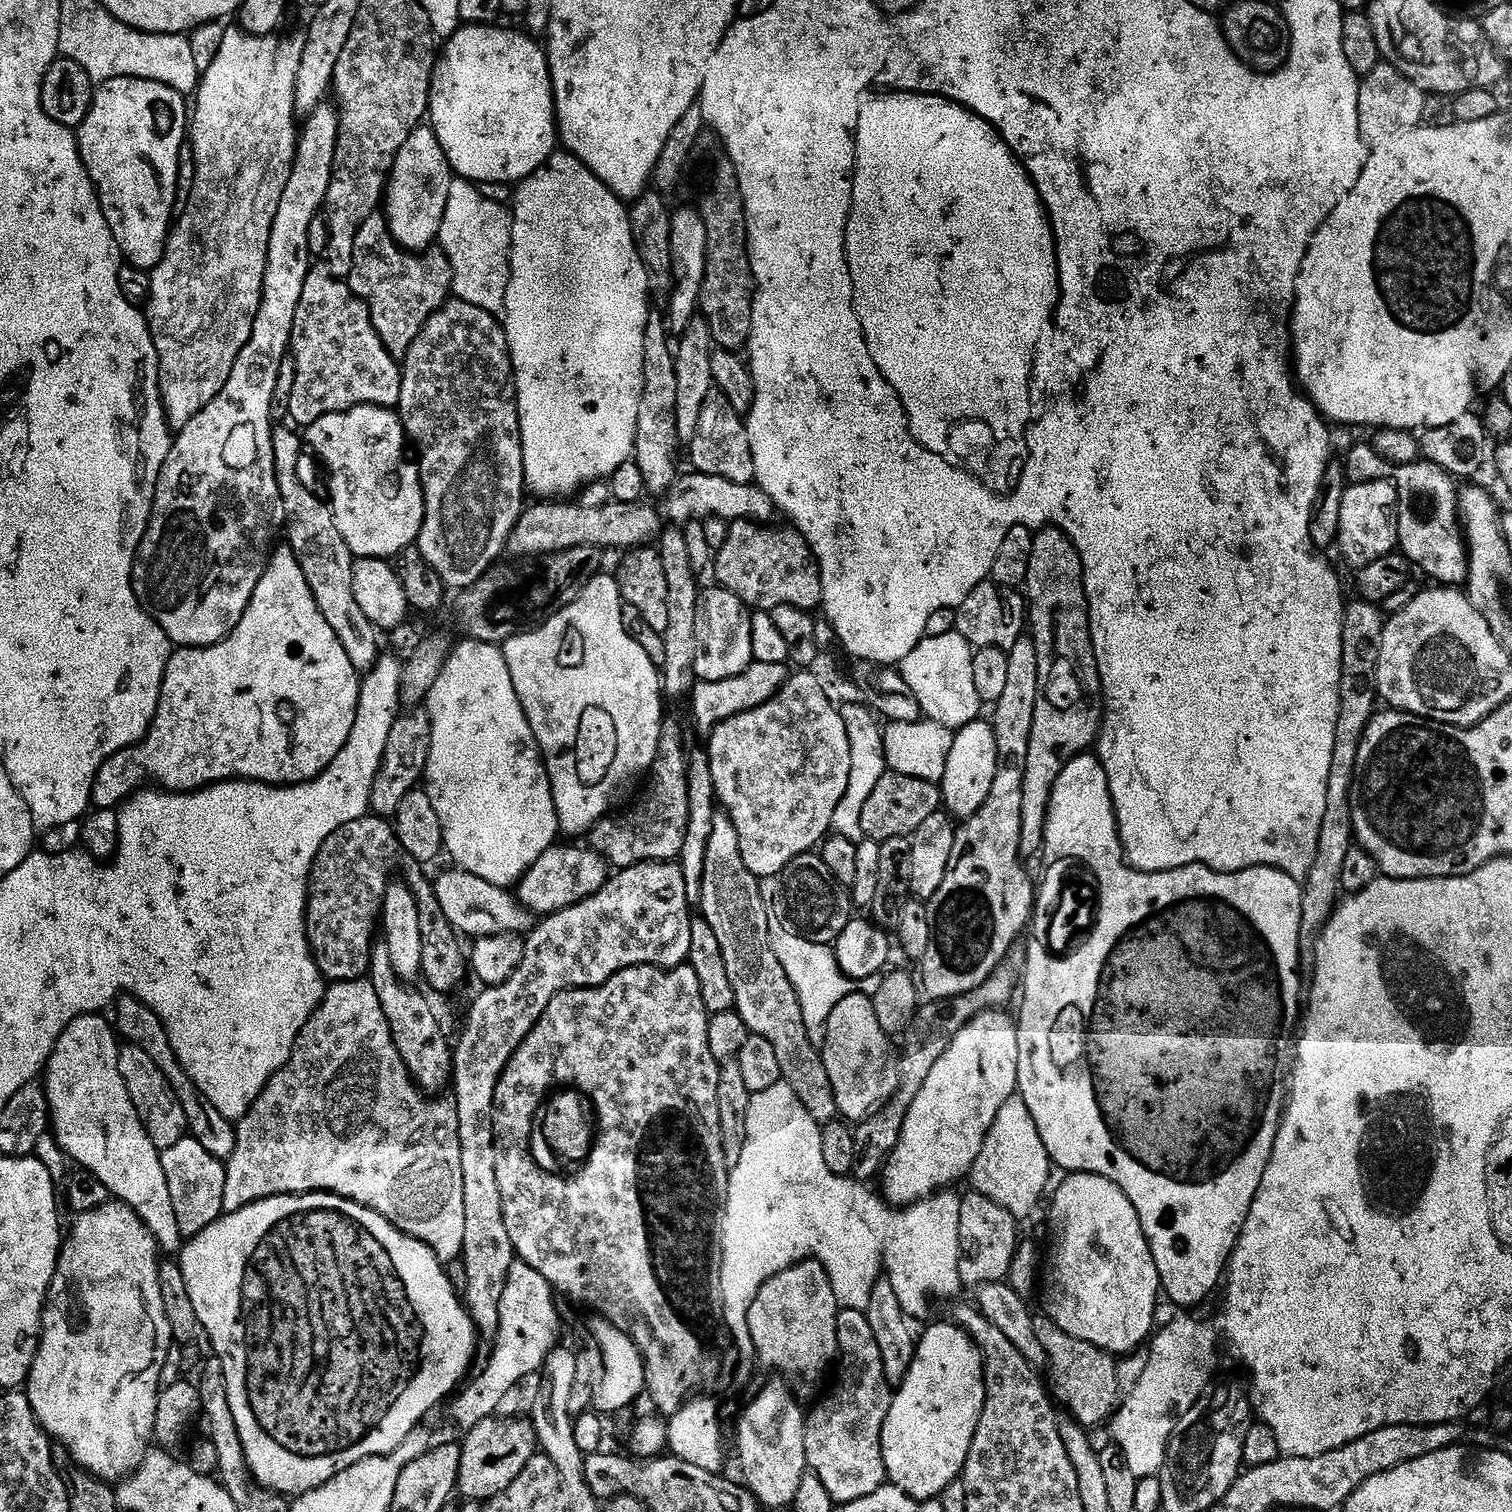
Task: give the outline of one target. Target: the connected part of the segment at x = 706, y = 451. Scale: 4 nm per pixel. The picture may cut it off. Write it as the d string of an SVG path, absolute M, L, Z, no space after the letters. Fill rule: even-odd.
M713 390L702 406L702 418L698 418L698 430L690 445L692 468L707 476L726 478L730 482L751 484L754 474L754 454L750 450L750 438L745 417L739 416L719 390Z

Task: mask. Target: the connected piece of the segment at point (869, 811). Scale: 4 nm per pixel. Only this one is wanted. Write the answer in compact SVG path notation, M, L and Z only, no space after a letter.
M888 770L866 802L862 812L862 830L867 839L877 842L899 836L910 838L918 830L918 826L922 826L922 822L930 818L930 814L941 811L941 808L942 792L935 783Z

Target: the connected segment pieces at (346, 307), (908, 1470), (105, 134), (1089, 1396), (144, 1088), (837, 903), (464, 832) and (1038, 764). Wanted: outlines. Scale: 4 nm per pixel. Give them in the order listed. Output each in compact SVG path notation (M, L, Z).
M327 263L317 264L320 264L317 268L316 265L309 267L294 318L290 355L296 359L296 377L288 403L291 423L307 426L318 422L318 418L326 414L345 412L363 404L395 409L400 403L401 365L388 353L382 338L376 333L376 327L372 325L372 316L363 300L359 300L352 293L352 287L347 282L332 274Z
M932 1324L923 1329L918 1340L916 1360L895 1393L880 1443L884 1448L888 1480L912 1499L935 1501L961 1479L972 1449L972 1439L976 1436L976 1427L980 1424L980 1415L984 1412L984 1362L980 1345L959 1324Z
M127 76L126 78L114 78L113 80L103 81L95 89L93 102L89 108L89 113L78 127L78 143L80 146L80 157L90 174L93 184L96 185L96 193L100 196L100 205L104 211L106 222L114 234L114 238L120 247L120 255L131 267L151 270L157 268L162 262L164 251L168 245L168 233L172 230L174 223L174 213L177 211L176 203L176 183L178 182L178 170L180 169L180 147L186 142L186 133L190 128L190 108L184 105L185 97L179 92L175 92L170 86L162 82L153 80L143 80Z
M1047 1318L1039 1321L1037 1329L1047 1348L1054 1380L1064 1380L1059 1391L1068 1398L1075 1414L1073 1416L1075 1421L1086 1428L1096 1426L1104 1420L1109 1421L1115 1415L1122 1400L1117 1357L1110 1352L1104 1352L1090 1342L1073 1340L1055 1322Z
M124 1046L120 1049L120 1069L130 1090L130 1098L140 1112L154 1146L161 1150L170 1150L179 1140L185 1139L190 1128L185 1105L182 1106L176 1101L177 1089L164 1069L154 1062L154 1058L150 1058L144 1048Z
M805 854L789 862L782 873L784 896L792 911L792 920L797 924L799 935L815 944L835 945L836 940L854 919L854 901L849 885L838 882L823 855Z
M461 639L461 644L451 649L448 663L444 665L438 682L434 682L430 693L430 715L432 718L432 750L428 759L428 771L426 784L430 789L430 795L434 802L434 810L438 810L438 818L444 827L444 846L447 855L456 859L455 863L470 874L478 874L478 878L486 878L499 888L511 889L519 885L520 879L542 858L547 848L557 843L560 832L560 819L556 816L556 802L552 797L552 780L548 777L548 770L540 751L540 743L536 741L534 730L524 713L524 707L520 705L518 694L514 690L514 682L510 678L510 666L506 666L503 647L495 644L487 644L481 640Z
M1045 526L1033 535L1030 570L1026 581L1026 604L1030 609L1030 632L1038 650L1040 667L1040 697L1034 710L1034 726L1030 734L1030 750L1024 769L1022 782L1022 838L1020 850L1025 857L1032 856L1044 847L1044 831L1048 825L1048 803L1058 782L1058 774L1075 756L1085 755L1088 748L1100 739L1104 723L1106 701L1102 695L1100 667L1096 661L1096 651L1092 645L1092 627L1088 617L1088 599L1084 589L1084 563L1080 551L1072 544L1072 539L1062 528Z

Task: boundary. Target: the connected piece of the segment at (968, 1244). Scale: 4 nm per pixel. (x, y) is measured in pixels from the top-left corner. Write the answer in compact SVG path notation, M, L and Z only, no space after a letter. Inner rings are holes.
M969 1191L969 1196L965 1195L961 1202L961 1244L963 1247L963 1260L960 1263L960 1277L965 1285L976 1284L983 1286L986 1284L1007 1281L1012 1271L1012 1263L1016 1257L1016 1249L1019 1248L1022 1233L1016 1229L1017 1217L1013 1216L1010 1210L1006 1210L990 1198L986 1198L980 1192Z

